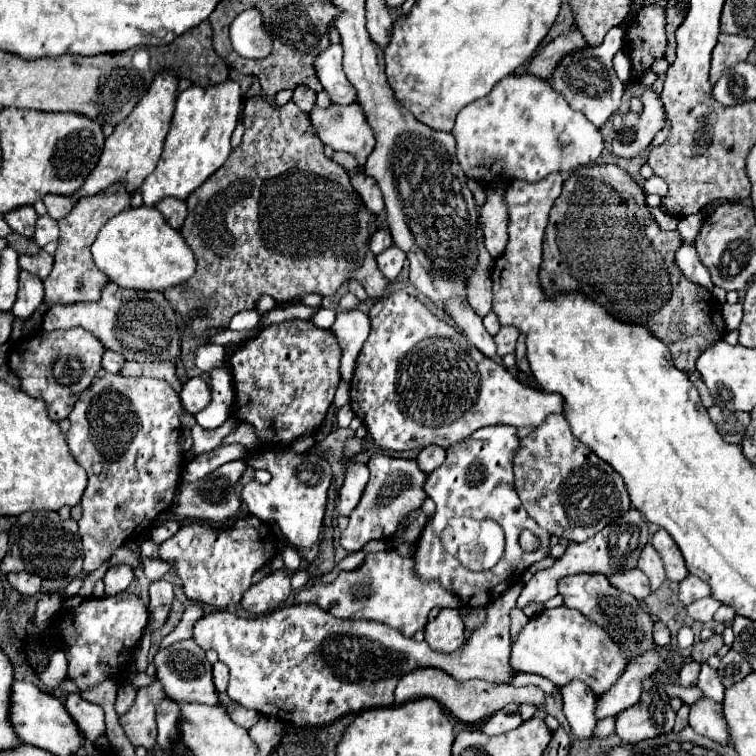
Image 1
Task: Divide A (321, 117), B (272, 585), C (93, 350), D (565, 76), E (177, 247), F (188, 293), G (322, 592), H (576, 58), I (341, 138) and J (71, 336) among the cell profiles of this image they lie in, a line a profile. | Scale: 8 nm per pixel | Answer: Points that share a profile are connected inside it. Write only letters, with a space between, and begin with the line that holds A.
A I
B
C J
D H
E
F
G

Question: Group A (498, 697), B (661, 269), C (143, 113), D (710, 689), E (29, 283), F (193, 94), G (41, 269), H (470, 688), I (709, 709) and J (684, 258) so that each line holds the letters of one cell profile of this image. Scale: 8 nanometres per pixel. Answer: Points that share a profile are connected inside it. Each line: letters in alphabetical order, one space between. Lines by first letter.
A H
B
C
D
E
F
G
I
J

